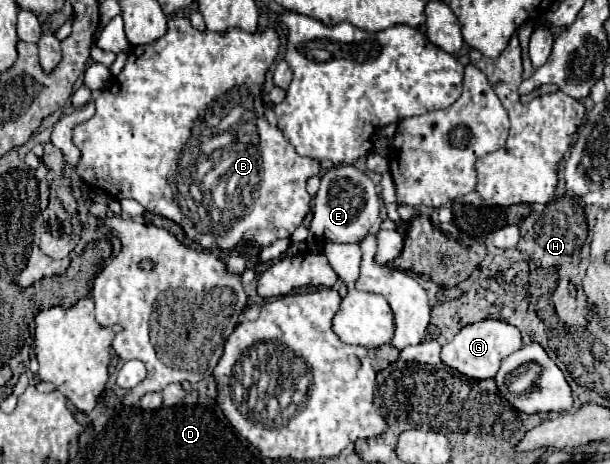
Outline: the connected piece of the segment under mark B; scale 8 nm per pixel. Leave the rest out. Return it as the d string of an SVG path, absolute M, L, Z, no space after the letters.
M184 16L170 18L168 32L162 38L158 38L158 42L150 42L146 46L134 46L130 50L124 70L116 78L112 78L112 82L108 84L106 90L100 92L100 96L96 100L96 106L98 106L96 114L88 122L82 122L74 128L72 142L82 150L82 160L76 170L78 176L90 188L98 186L98 188L106 190L116 200L134 198L148 212L174 220L184 230L184 234L190 240L194 240L196 244L200 244L204 250L214 250L214 248L234 250L240 246L240 242L246 242L254 248L268 248L278 238L288 238L302 224L306 214L310 212L312 196L306 192L306 182L312 176L320 174L320 162L312 160L312 158L302 158L300 154L296 154L294 146L290 146L290 142L284 138L284 134L278 128L270 126L264 116L262 84L264 84L264 76L266 76L272 60L278 54L278 48L280 48L280 40L272 28L258 30L254 34L238 30L238 28L232 28L226 34L214 34L208 30L198 32L196 28L192 28L190 20Z

